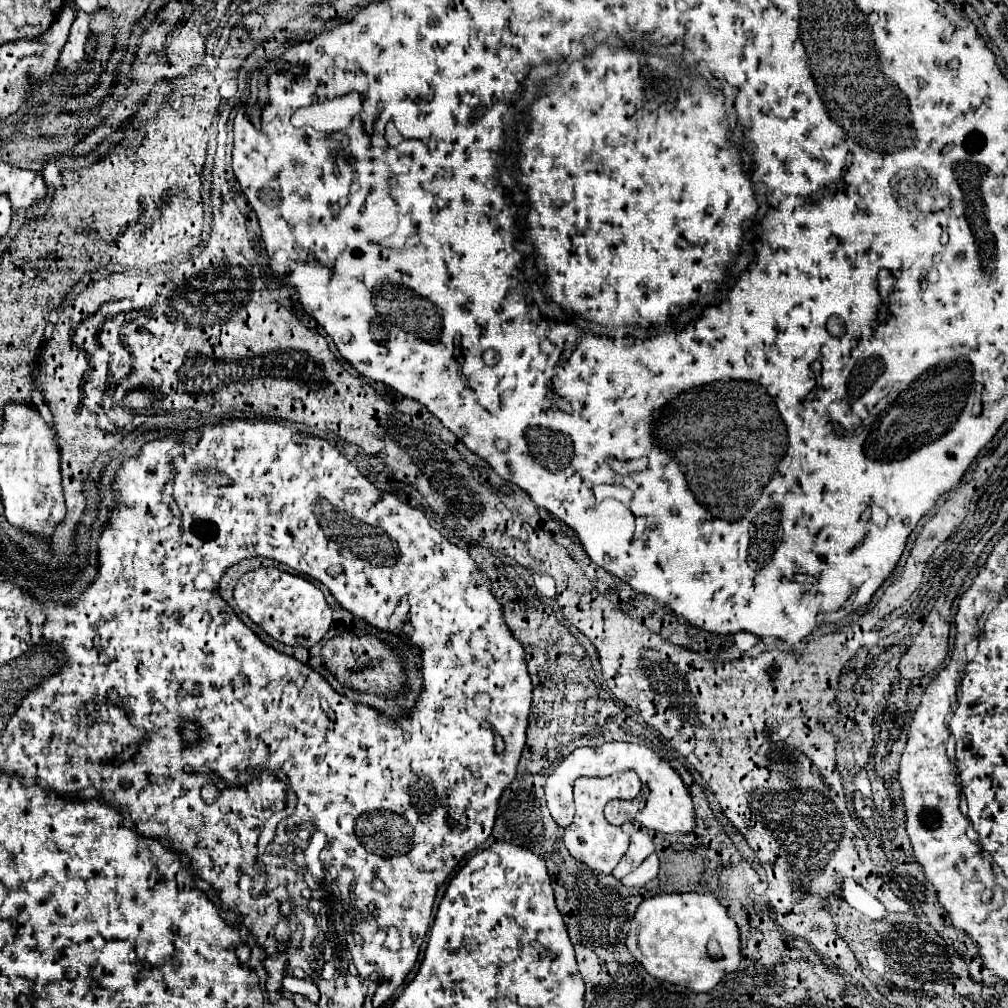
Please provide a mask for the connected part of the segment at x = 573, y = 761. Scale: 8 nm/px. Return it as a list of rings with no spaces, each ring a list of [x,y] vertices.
[[[607,742],[599,750],[595,750],[595,748],[599,748],[599,746],[573,750],[569,756],[565,756],[567,766],[561,766],[561,774],[559,776],[551,774],[545,784],[545,790],[549,790],[551,788],[551,784],[549,784],[551,778],[553,780],[555,778],[563,780],[561,786],[563,786],[563,790],[569,792],[567,796],[573,800],[573,816],[575,816],[573,782],[577,780],[577,776],[605,777],[624,770],[635,770],[641,784],[643,784],[643,790],[647,790],[647,796],[645,796],[645,802],[635,802],[637,812],[629,812],[629,820],[637,820],[643,826],[647,826],[651,830],[661,830],[665,834],[677,834],[677,832],[687,834],[687,832],[695,830],[695,812],[693,812],[693,802],[691,802],[689,790],[685,788],[679,774],[671,768],[669,762],[659,758],[651,748],[639,746],[639,744]]]

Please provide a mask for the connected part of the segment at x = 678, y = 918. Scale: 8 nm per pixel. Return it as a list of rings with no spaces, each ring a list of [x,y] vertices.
[[[657,894],[639,904],[631,918],[627,950],[653,978],[685,986],[693,992],[709,992],[719,980],[737,970],[739,930],[713,894]]]

